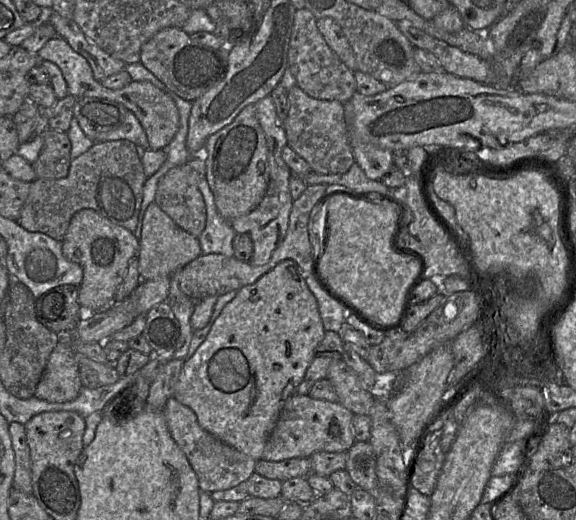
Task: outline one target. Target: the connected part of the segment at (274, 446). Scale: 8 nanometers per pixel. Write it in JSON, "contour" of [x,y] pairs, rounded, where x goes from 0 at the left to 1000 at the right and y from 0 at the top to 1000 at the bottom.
{"contour":[[[510,758],[490,783],[453,883],[490,887],[503,881],[536,881],[550,867],[602,869],[616,850],[611,831],[613,800],[615,796],[589,773]]]}

